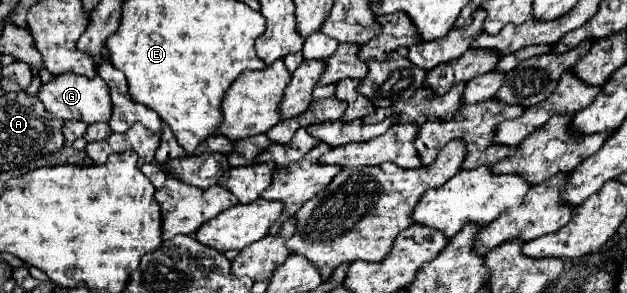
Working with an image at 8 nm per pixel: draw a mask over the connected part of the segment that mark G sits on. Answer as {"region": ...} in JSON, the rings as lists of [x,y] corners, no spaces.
{"region":[[[64,73],[58,75],[54,81],[42,85],[38,99],[44,103],[46,111],[50,111],[54,117],[64,121],[84,121],[84,123],[108,123],[112,117],[112,99],[110,89],[102,77],[88,79],[84,75],[76,73]]]}

